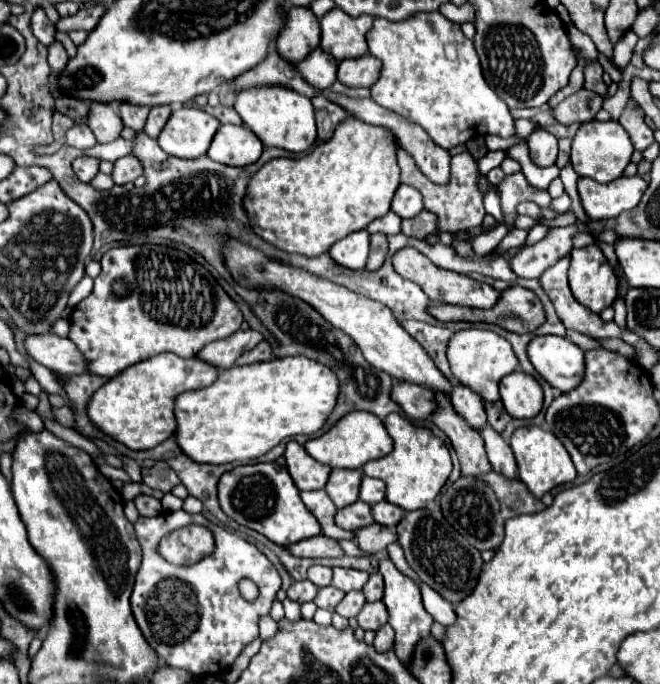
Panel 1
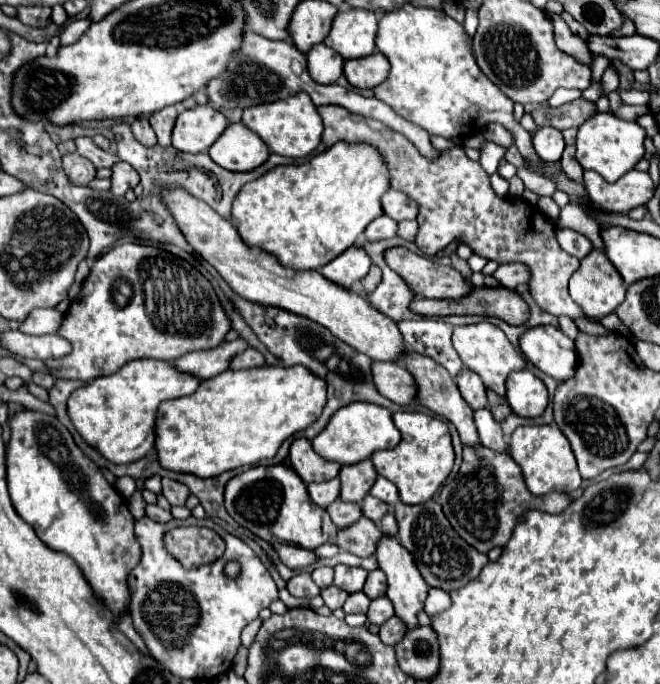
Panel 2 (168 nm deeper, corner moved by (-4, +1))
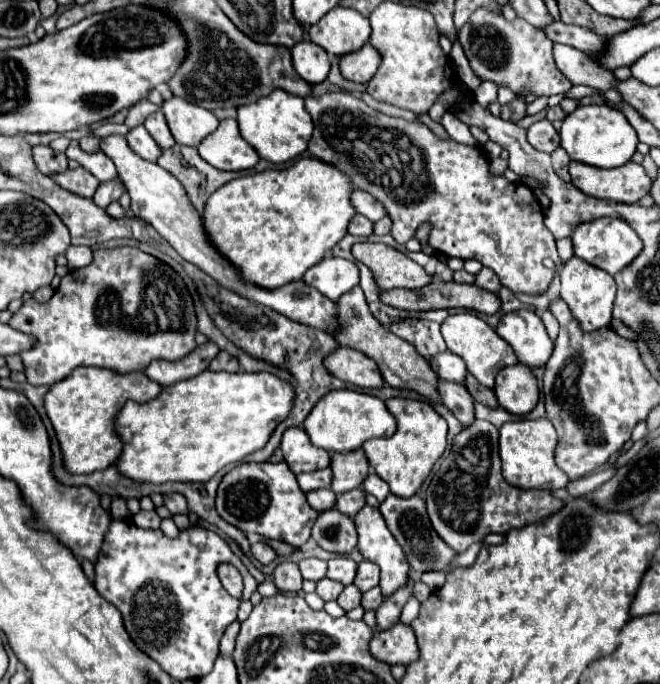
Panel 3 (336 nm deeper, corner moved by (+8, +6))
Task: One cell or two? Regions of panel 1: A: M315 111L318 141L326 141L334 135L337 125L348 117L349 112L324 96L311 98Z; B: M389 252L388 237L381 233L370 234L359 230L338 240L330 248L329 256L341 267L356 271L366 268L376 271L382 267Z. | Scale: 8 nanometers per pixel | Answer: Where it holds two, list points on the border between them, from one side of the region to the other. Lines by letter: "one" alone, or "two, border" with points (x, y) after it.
A: one
B: two, border (371, 234), (369, 236), (368, 255), (365, 266)

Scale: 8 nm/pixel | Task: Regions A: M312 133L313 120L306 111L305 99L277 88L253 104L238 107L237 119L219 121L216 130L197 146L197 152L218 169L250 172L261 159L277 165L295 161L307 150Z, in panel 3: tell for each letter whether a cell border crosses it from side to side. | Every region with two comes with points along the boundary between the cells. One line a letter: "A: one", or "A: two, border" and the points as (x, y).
A: two, border (237, 119), (241, 136), (261, 158)

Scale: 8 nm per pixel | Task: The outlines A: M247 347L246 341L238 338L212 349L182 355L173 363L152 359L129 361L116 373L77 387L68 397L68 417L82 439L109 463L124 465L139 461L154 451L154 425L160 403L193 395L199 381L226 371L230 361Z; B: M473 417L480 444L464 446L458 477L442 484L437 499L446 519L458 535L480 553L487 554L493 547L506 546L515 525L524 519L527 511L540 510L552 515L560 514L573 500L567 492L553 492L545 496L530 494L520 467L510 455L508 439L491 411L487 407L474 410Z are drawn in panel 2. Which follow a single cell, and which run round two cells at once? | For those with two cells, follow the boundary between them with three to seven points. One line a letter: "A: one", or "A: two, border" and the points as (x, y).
A: two, border (173, 363), (181, 372), (191, 374), (199, 380)
B: two, border (480, 444), (493, 450), (507, 449)

